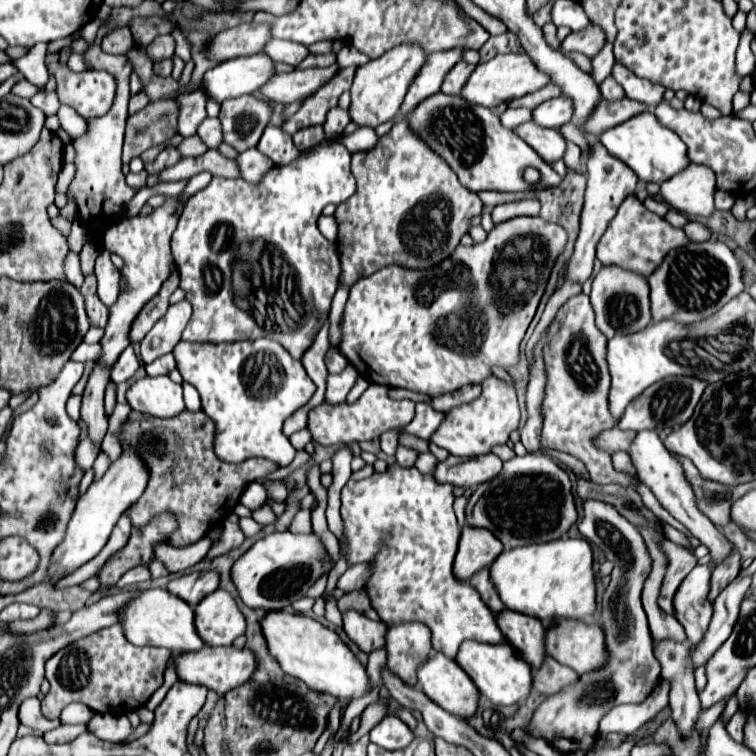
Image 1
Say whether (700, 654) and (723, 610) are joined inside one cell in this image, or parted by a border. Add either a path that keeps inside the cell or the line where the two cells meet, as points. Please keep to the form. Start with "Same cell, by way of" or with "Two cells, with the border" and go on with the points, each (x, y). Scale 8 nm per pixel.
Same cell, by way of (713, 632)

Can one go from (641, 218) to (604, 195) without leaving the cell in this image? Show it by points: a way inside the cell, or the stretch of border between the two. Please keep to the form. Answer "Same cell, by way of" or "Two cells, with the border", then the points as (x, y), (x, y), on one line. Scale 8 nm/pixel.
Two cells, with the border (596, 259), (598, 242), (607, 230), (610, 222), (614, 219), (614, 216), (618, 213), (620, 204), (629, 195), (635, 194)

